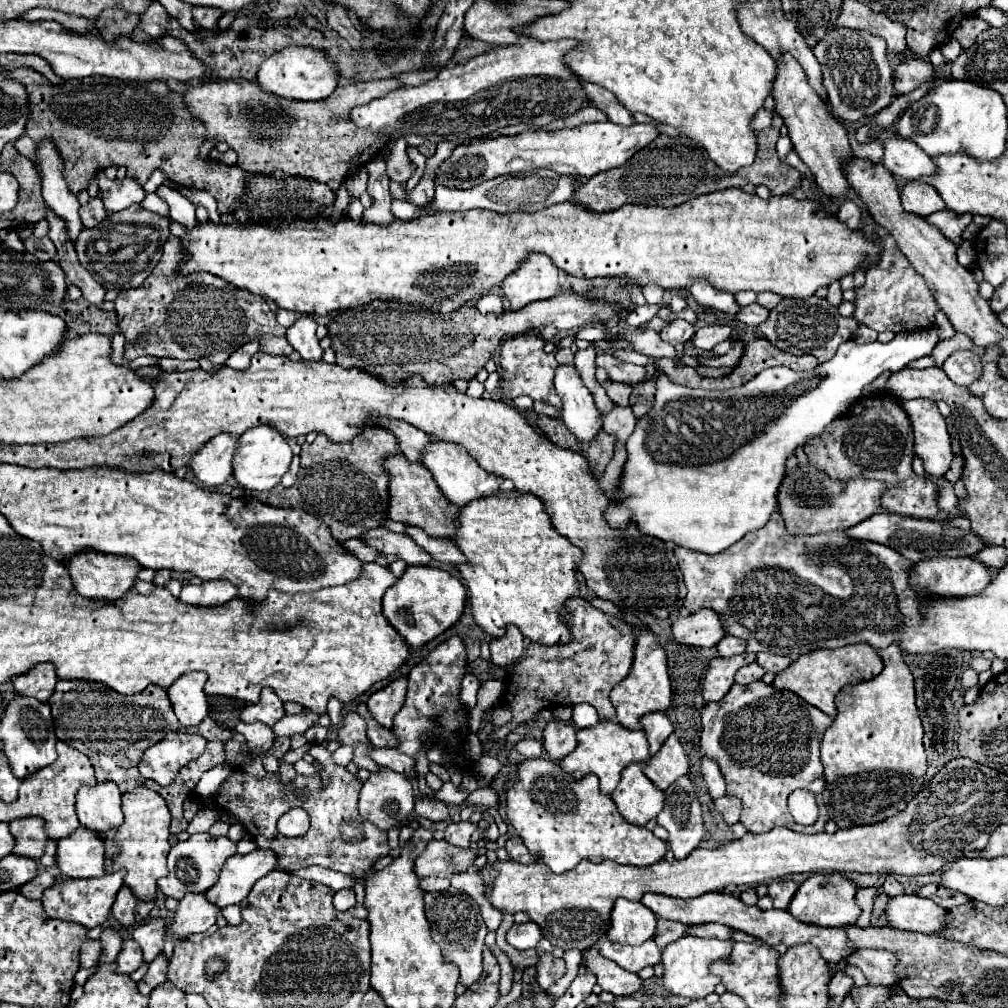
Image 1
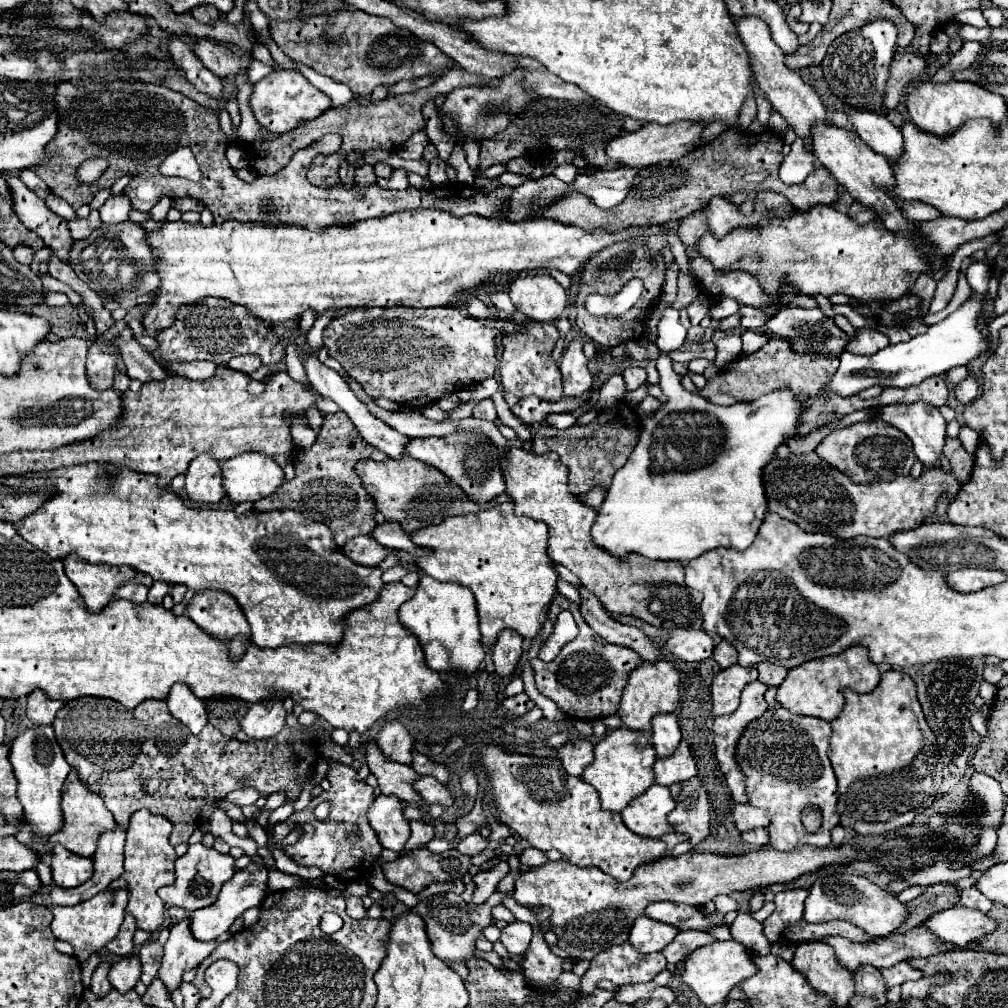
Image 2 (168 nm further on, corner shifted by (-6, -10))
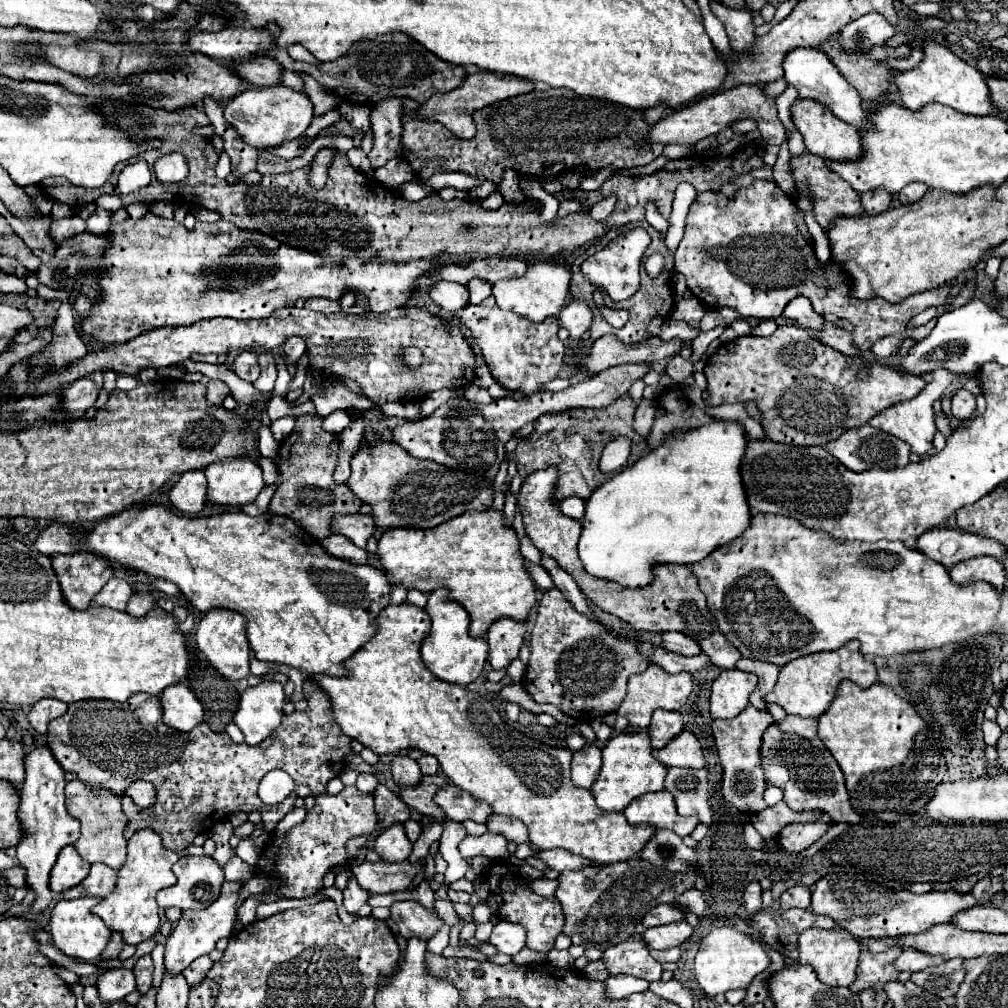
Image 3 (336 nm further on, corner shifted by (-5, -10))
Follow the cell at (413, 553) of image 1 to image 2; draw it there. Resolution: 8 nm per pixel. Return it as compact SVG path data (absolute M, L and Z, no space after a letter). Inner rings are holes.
M356 536L352 540L348 540L342 546L342 552L356 564L364 564L364 566L378 566L388 554L396 554L396 550L384 548L380 546L376 540L372 540L370 536Z

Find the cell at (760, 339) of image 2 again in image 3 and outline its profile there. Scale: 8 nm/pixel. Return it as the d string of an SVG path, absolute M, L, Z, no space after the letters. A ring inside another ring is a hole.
M765 320L765 322L757 324L757 326L753 326L753 328L751 328L751 334L753 334L753 336L763 336L763 338L767 338L767 336L771 336L775 330L777 330L777 324L775 324L773 320Z

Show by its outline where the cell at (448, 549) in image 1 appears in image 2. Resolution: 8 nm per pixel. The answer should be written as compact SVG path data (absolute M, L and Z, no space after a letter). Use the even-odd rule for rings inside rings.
M384 522L384 524L376 524L376 530L370 532L370 536L386 546L386 548L398 548L398 550L406 550L412 556L426 556L426 548L416 548L412 544L412 540L408 540L410 536L400 528L400 524L396 522Z

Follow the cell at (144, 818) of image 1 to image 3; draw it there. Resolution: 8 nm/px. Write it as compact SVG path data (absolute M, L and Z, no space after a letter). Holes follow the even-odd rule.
M151 828L137 830L129 840L127 840L127 860L119 870L119 880L115 890L105 896L93 912L109 924L115 932L123 934L123 940L127 944L139 944L149 938L153 938L159 930L159 906L155 902L155 894L161 888L173 886L177 882L171 866L177 862L177 858L184 856L183 851L175 852L167 850L161 844L161 836L157 832L151 832Z

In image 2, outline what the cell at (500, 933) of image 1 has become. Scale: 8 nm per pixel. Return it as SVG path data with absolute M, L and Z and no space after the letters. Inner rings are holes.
M562 972L560 974L560 986L578 992L580 990L580 976L576 976L574 972Z

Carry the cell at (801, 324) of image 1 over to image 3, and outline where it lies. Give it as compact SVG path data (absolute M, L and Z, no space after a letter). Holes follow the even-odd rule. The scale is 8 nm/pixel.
M803 296L791 300L791 302L785 306L781 318L787 320L787 322L797 324L797 326L801 326L801 328L805 328L811 336L819 334L819 332L823 330L823 324L825 324L823 316L817 314L817 312L811 308L811 302L809 302L807 298L803 298Z

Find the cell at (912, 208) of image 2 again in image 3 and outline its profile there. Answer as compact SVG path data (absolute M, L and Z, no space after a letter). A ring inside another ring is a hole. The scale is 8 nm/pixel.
M909 184L907 188L903 188L903 192L899 192L899 202L901 204L913 204L913 202L921 200L925 192L927 192L925 184Z

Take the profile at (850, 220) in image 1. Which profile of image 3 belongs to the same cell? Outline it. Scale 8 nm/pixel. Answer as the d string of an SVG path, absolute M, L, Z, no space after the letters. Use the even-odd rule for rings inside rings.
M863 192L859 198L865 214L879 214L891 206L891 194L887 192Z

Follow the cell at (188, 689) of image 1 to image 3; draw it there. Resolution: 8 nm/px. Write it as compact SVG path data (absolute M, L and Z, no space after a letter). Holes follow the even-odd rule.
M183 684L165 688L161 694L163 722L181 732L191 732L203 722L203 706L197 696Z

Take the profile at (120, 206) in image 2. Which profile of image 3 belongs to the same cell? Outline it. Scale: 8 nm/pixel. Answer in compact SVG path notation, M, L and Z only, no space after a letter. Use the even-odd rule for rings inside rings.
M97 206L97 210L87 218L87 232L91 232L91 234L107 234L107 230L111 226L111 216L113 216L113 212Z

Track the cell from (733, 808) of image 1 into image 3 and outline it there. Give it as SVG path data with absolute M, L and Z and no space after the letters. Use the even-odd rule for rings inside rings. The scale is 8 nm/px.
M779 802L777 806L769 806L763 812L751 814L753 826L757 828L757 832L767 838L773 840L775 836L779 836L779 832L795 822L811 822L811 820L821 820L825 814L821 810L803 810L803 812L795 812L791 808L787 808L783 802Z

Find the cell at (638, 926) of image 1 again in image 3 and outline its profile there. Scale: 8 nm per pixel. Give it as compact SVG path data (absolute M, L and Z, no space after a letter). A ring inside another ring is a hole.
M675 922L675 924L669 924L669 926L647 928L641 934L641 938L645 940L645 944L649 948L667 950L667 948L673 948L673 946L681 946L691 934L693 934L693 928L687 922Z

